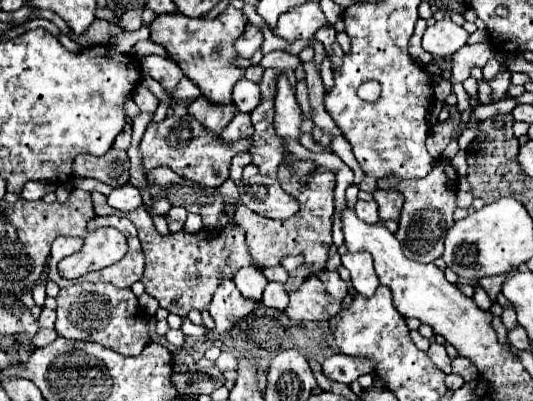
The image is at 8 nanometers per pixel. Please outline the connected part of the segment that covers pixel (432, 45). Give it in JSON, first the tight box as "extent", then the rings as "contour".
{"extent":[422,17,468,57],"contour":[[[446,17],[426,27],[422,37],[422,47],[434,57],[450,57],[462,45],[466,45],[466,41],[468,41],[468,33]]]}

